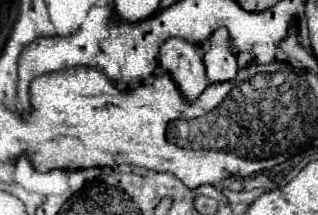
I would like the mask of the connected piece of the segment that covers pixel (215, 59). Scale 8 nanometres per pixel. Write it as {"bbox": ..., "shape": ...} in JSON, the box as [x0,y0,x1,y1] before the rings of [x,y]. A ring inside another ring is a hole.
{"bbox":[204,27,238,83],"shape":[[[218,27],[208,39],[208,43],[210,43],[210,49],[204,53],[208,81],[216,83],[216,81],[232,79],[238,73],[238,61],[232,51],[228,31],[224,27]]]}

